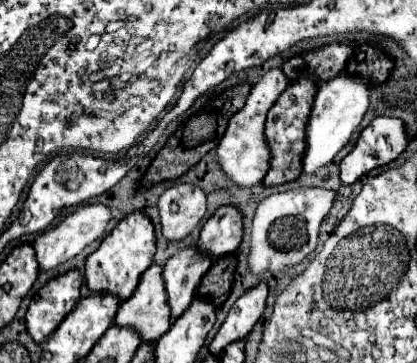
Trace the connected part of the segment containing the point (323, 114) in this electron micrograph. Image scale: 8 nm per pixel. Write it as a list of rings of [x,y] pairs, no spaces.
[[[340,73],[336,79],[326,81],[324,85],[318,85],[318,93],[314,97],[312,113],[306,123],[306,151],[302,157],[302,173],[312,175],[318,169],[326,167],[334,155],[348,143],[350,135],[360,125],[366,109],[368,109],[368,97],[372,87],[364,83],[362,79],[348,77]]]

